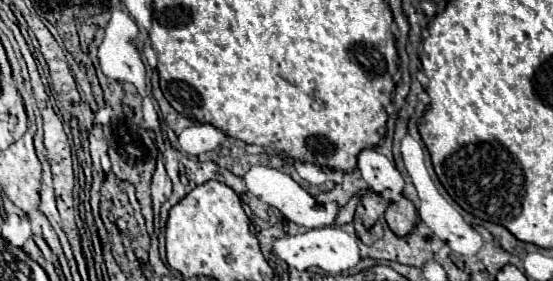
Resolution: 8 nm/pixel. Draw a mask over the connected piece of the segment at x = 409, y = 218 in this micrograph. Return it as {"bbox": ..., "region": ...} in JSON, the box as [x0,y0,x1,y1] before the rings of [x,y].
{"bbox":[386,198,418,236],"region":[[[408,198],[392,202],[386,208],[386,222],[388,222],[390,230],[398,236],[408,236],[414,230],[416,220],[418,220],[418,212]]]}

